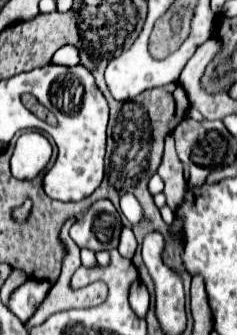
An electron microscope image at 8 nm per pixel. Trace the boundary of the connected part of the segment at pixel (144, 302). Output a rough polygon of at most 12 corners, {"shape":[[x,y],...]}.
{"shape":[[140,280],[132,284],[130,306],[146,318],[150,294]]}

